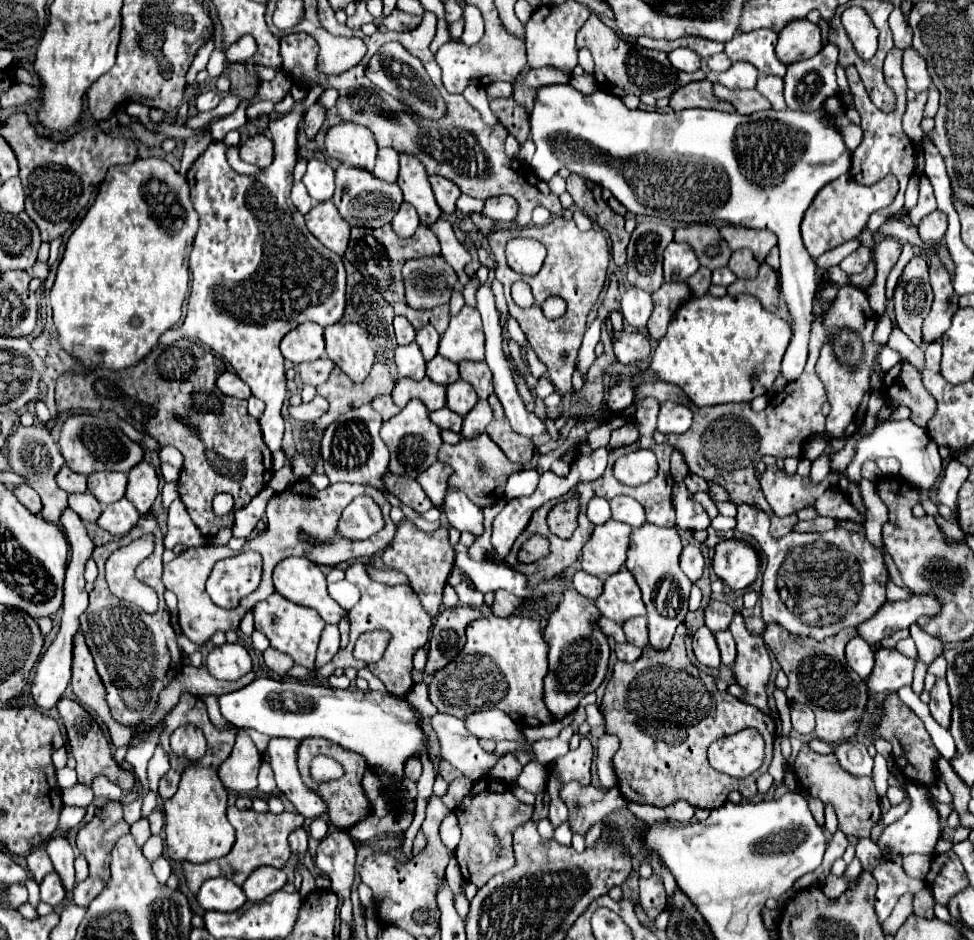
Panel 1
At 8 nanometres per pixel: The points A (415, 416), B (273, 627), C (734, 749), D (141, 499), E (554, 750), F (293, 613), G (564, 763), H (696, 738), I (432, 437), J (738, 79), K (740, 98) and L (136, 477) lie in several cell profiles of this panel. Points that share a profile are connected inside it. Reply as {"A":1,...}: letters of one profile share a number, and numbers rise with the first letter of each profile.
{"A":1,"B":2,"C":3,"D":4,"E":5,"F":2,"G":6,"H":7,"I":1,"J":8,"K":9,"L":4}

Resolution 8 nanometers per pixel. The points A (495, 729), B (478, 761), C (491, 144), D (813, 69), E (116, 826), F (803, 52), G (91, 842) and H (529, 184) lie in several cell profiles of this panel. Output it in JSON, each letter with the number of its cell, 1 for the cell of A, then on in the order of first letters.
{"A":1,"B":2,"C":3,"D":4,"E":5,"F":6,"G":5,"H":3}

